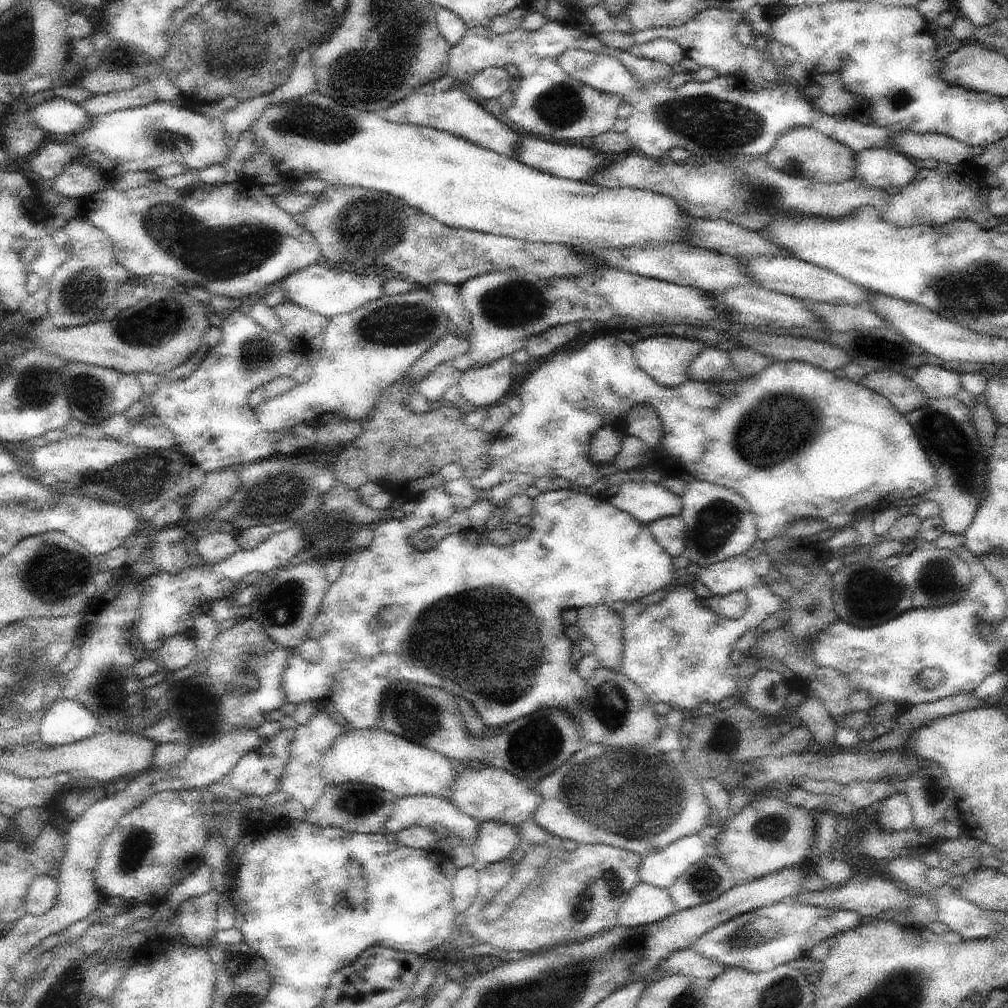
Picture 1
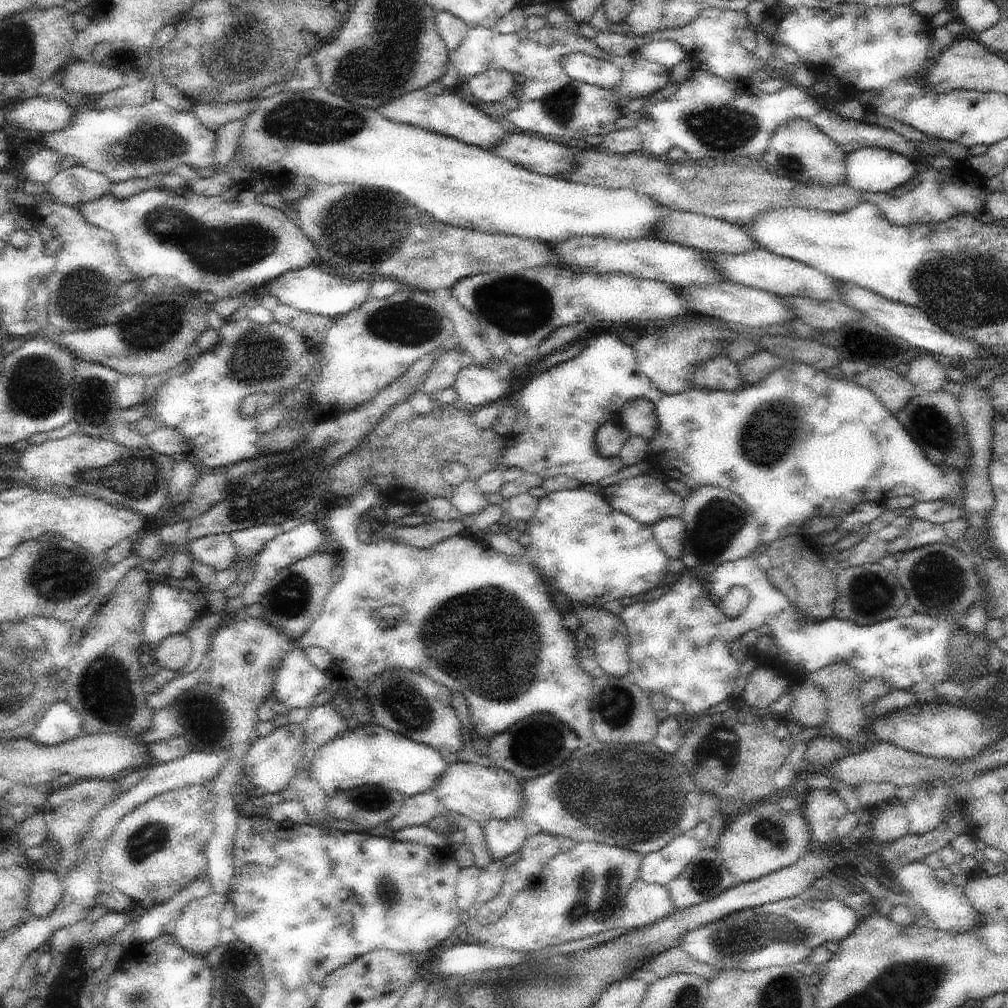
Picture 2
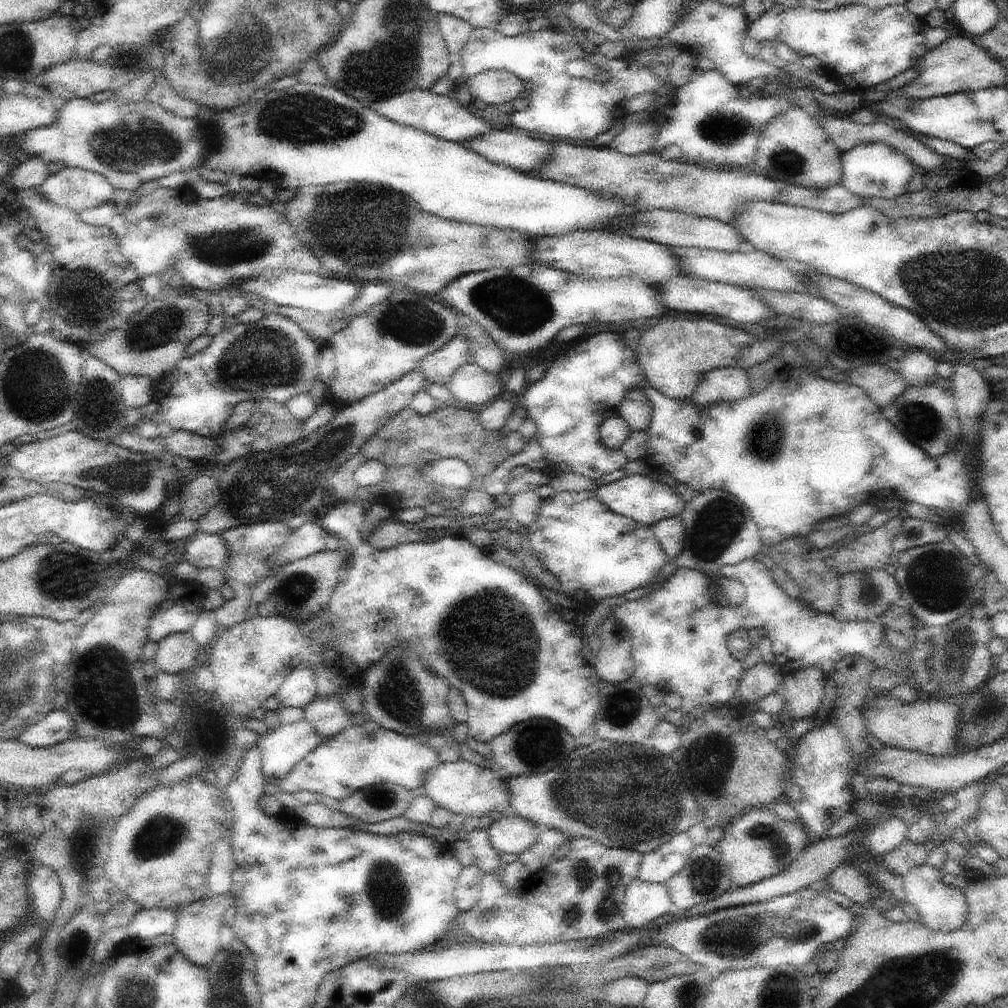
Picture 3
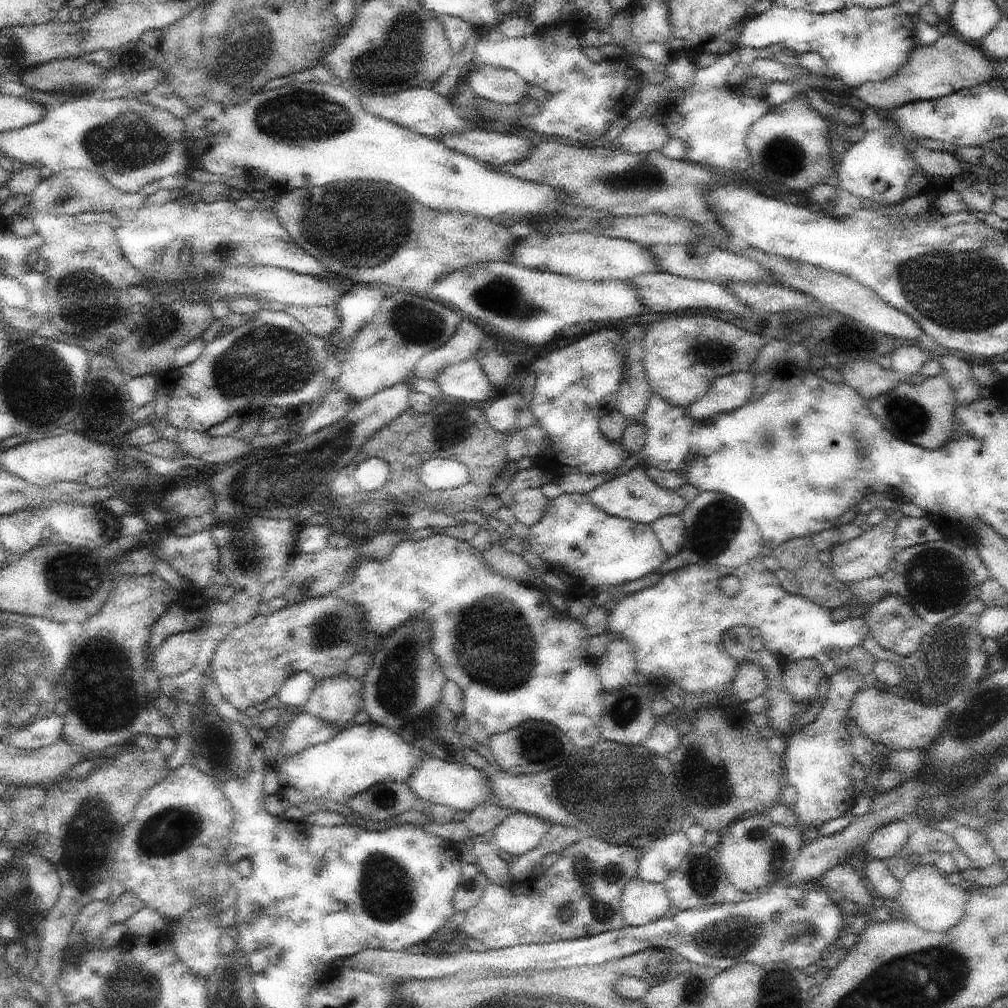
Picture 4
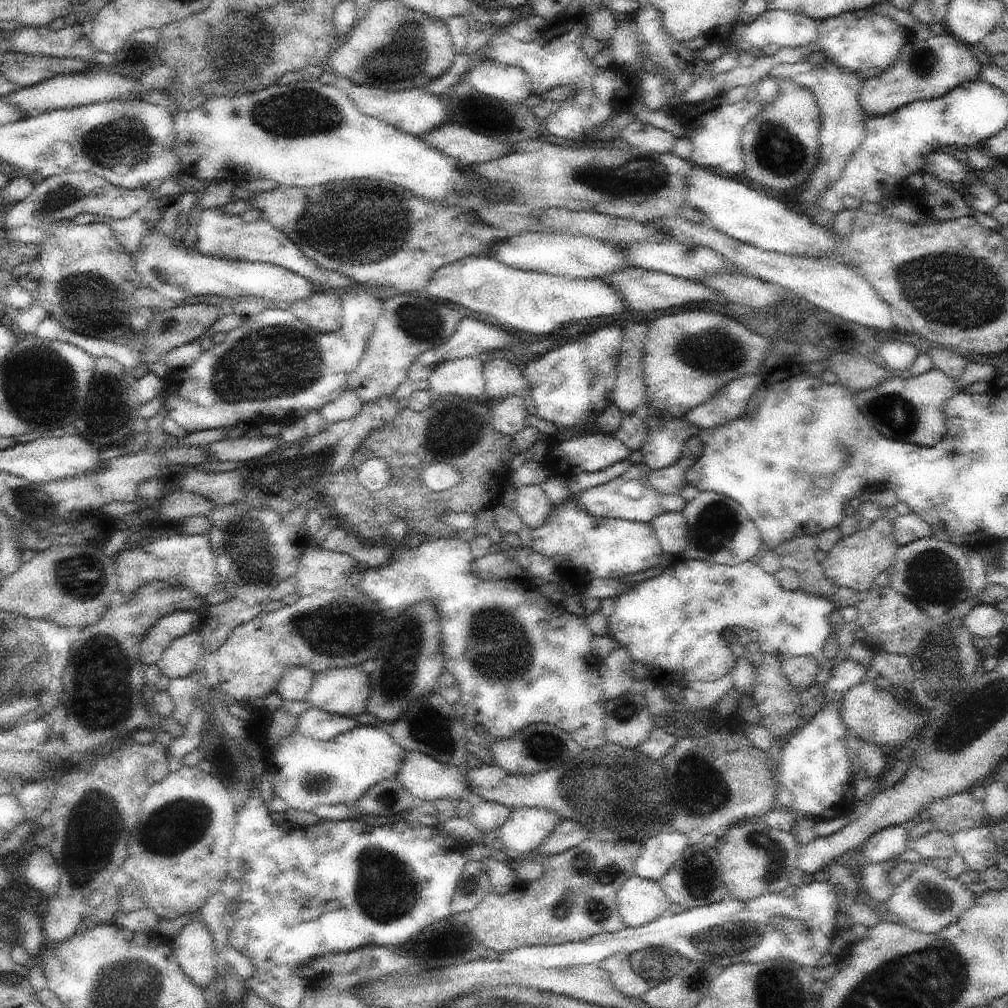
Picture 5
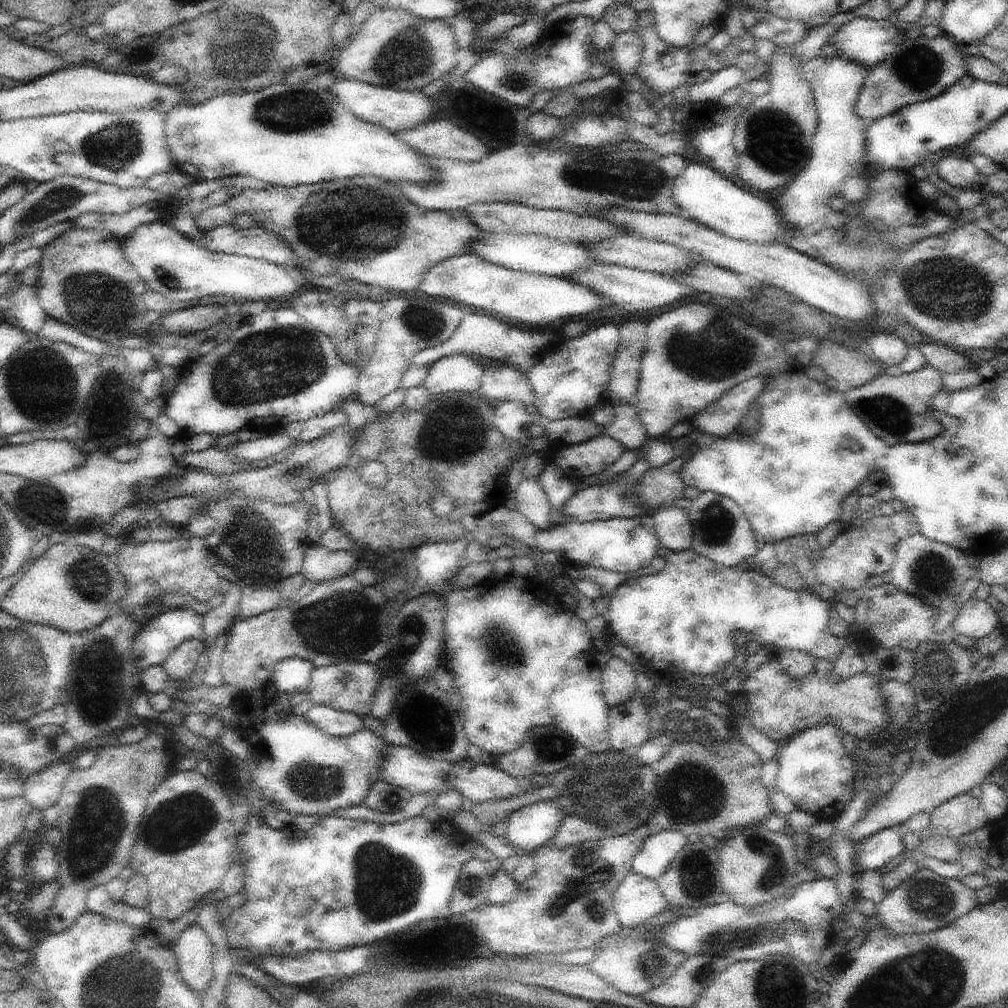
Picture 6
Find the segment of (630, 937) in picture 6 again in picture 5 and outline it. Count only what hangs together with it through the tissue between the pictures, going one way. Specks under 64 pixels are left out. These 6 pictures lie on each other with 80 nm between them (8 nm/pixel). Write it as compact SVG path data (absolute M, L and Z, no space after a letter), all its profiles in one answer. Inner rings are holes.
M626 951L612 953L600 964L614 986L629 997L643 997L651 987L631 965L631 954Z

